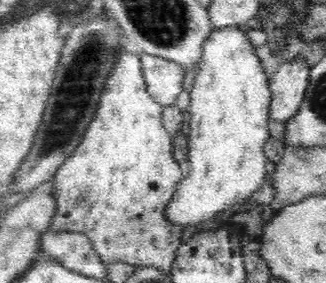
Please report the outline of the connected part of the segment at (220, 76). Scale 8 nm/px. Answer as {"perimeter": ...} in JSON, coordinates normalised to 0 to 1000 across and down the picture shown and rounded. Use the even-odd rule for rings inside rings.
{"perimeter":[[[693,92],[693,99],[656,99],[650,106],[650,124],[644,138],[635,138],[635,148],[623,166],[623,201],[607,226],[607,251],[601,269],[595,269],[595,297],[583,329],[583,375],[577,396],[589,410],[583,424],[583,470],[574,481],[580,495],[580,519],[574,537],[574,562],[583,576],[583,601],[571,622],[558,625],[546,650],[540,654],[540,671],[534,675],[531,696],[521,703],[521,714],[509,724],[506,735],[506,767],[509,777],[518,777],[528,792],[543,792],[555,799],[561,813],[583,806],[583,799],[613,799],[613,792],[632,792],[632,784],[656,784],[656,770],[669,763],[669,749],[687,749],[702,735],[718,735],[721,749],[748,753],[770,731],[767,693],[791,671],[791,664],[807,657],[813,633],[822,625],[816,618],[816,548],[810,544],[810,516],[816,495],[828,484],[822,463],[822,431],[828,431],[828,375],[831,375],[831,325],[825,307],[825,276],[810,240],[798,223],[798,208],[782,191],[779,166],[767,159],[767,145],[755,138],[755,113],[742,110],[727,92]]]}

